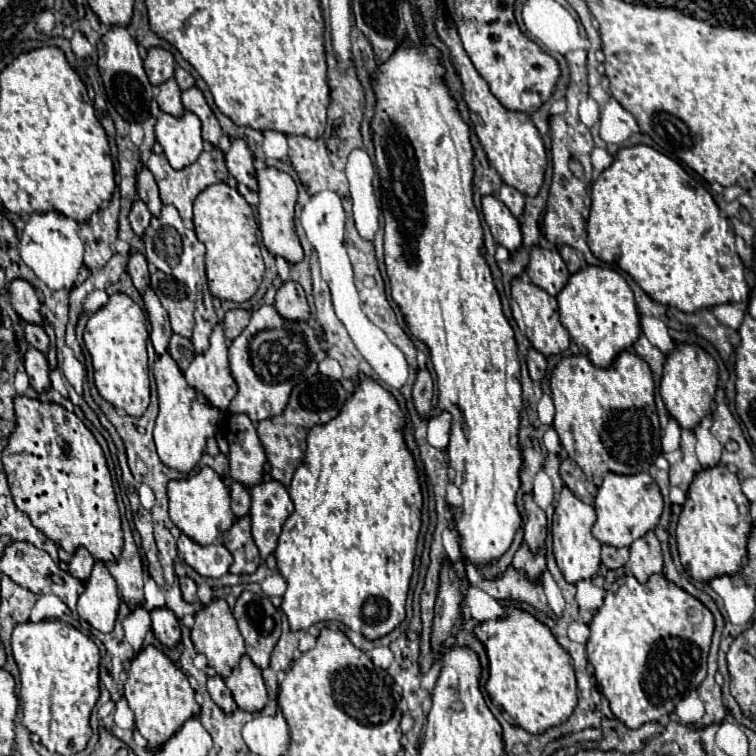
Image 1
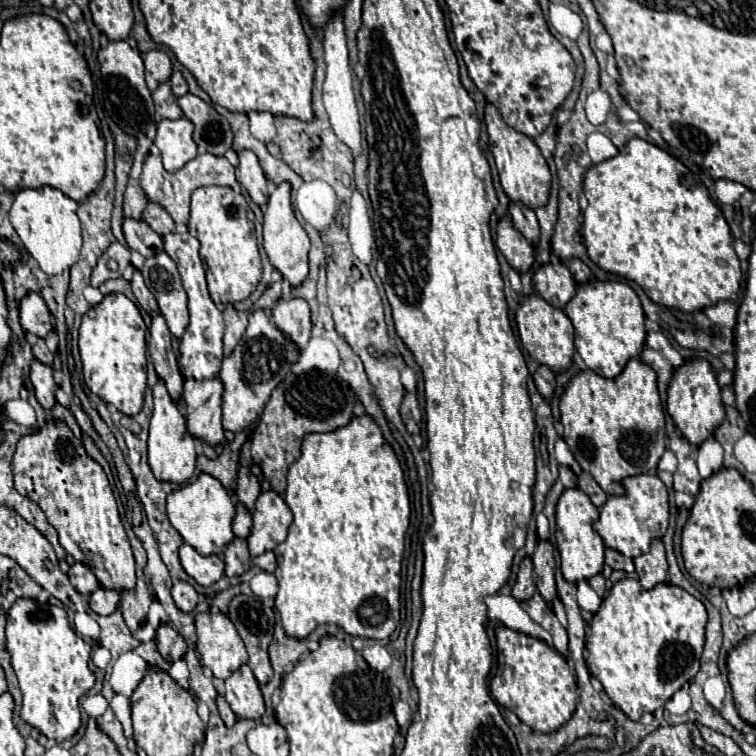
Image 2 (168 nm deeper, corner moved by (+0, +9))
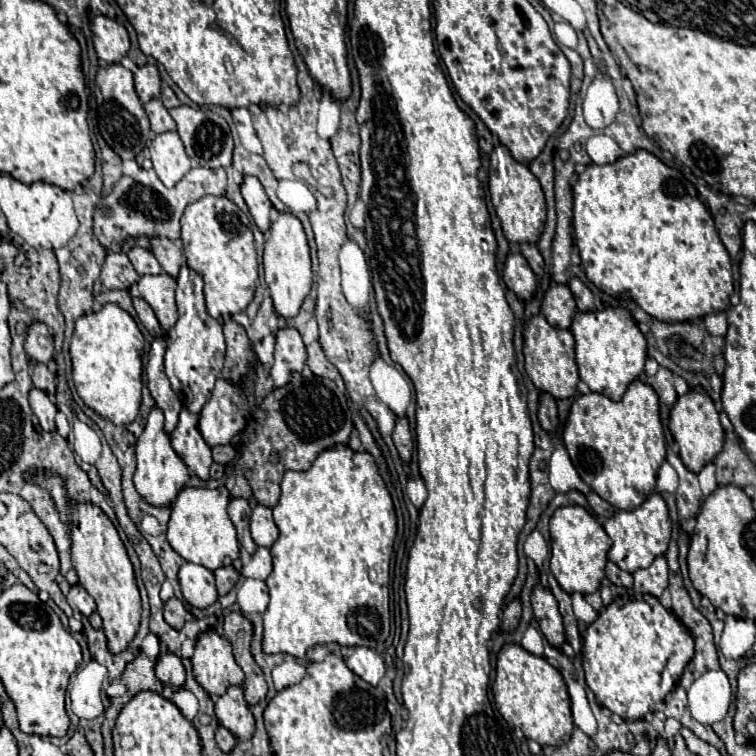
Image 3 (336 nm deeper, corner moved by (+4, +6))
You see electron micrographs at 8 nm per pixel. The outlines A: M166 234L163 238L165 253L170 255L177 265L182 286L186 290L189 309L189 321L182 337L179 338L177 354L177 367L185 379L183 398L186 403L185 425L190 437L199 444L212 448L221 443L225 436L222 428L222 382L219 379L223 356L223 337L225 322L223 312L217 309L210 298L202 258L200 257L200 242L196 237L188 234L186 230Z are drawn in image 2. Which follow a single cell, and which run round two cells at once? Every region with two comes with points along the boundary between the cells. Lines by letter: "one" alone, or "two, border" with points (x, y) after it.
A: two, border (218, 376), (202, 380), (188, 377), (185, 380)

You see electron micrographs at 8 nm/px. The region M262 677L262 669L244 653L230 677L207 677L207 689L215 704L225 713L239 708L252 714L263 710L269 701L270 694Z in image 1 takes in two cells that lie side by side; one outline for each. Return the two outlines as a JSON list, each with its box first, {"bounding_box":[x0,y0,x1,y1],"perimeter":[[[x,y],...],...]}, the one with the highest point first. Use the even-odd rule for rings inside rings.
[{"bounding_box":[225,653,270,714],"perimeter":[[[244,653],[230,677],[225,678],[226,686],[241,711],[252,714],[263,710],[267,705],[270,694],[267,693],[262,677],[262,669]]]},{"bounding_box":[207,676,237,713],"perimeter":[[[221,676],[207,677],[207,689],[212,700],[225,713],[232,713],[237,708],[234,697],[232,697],[230,689],[226,686],[225,679]]]}]

